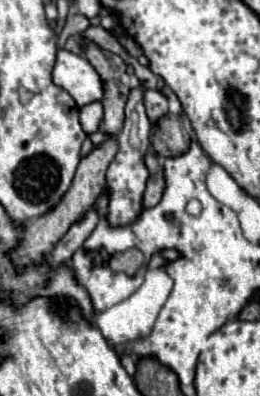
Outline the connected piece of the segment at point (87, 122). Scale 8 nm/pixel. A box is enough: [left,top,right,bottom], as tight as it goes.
[80,102,102,134]

